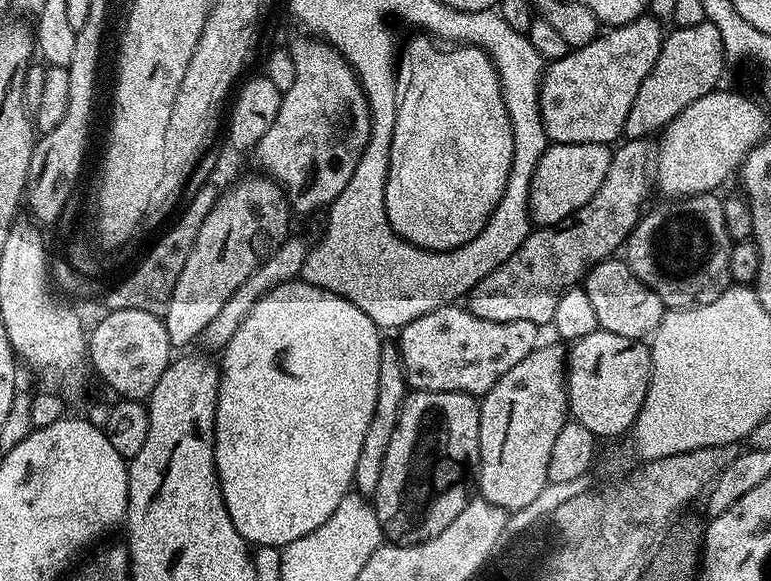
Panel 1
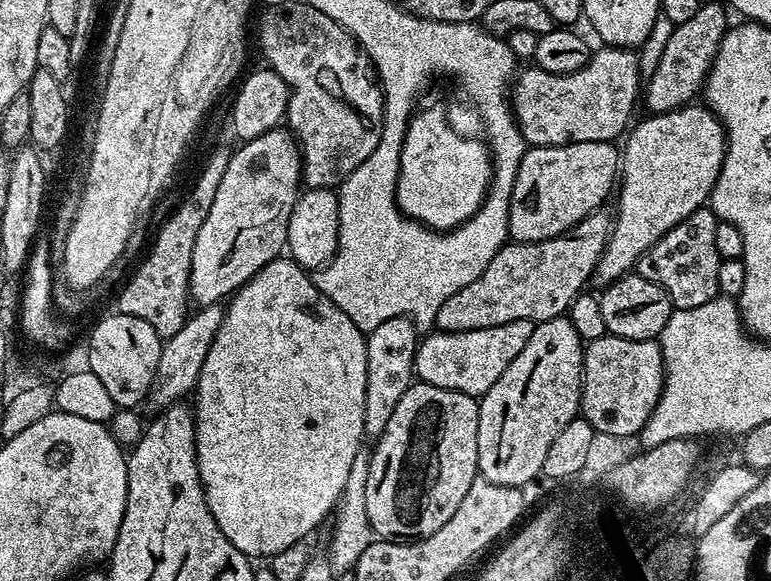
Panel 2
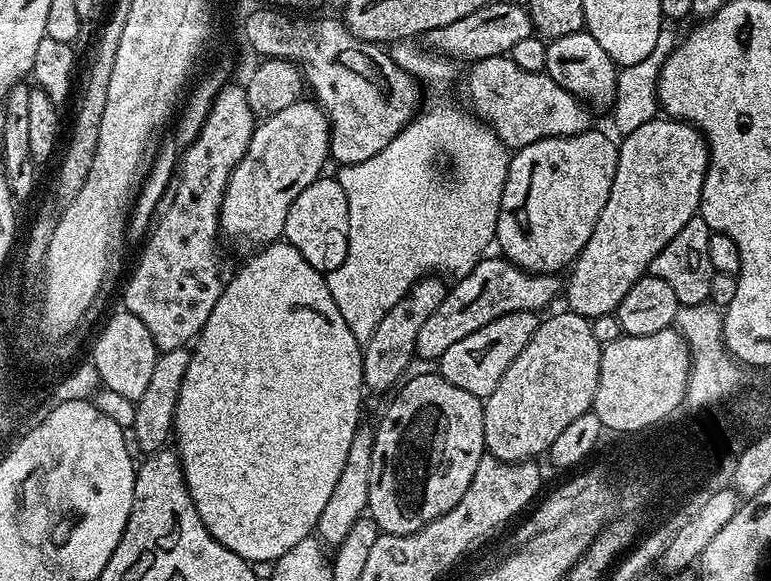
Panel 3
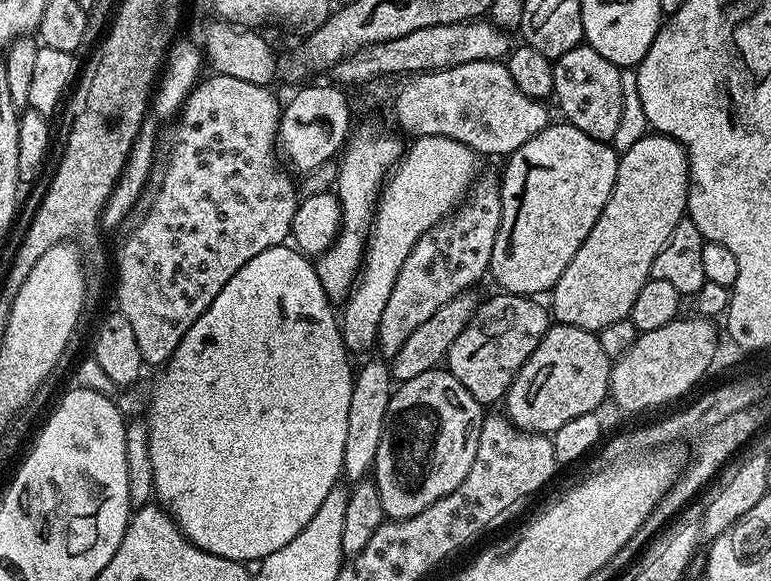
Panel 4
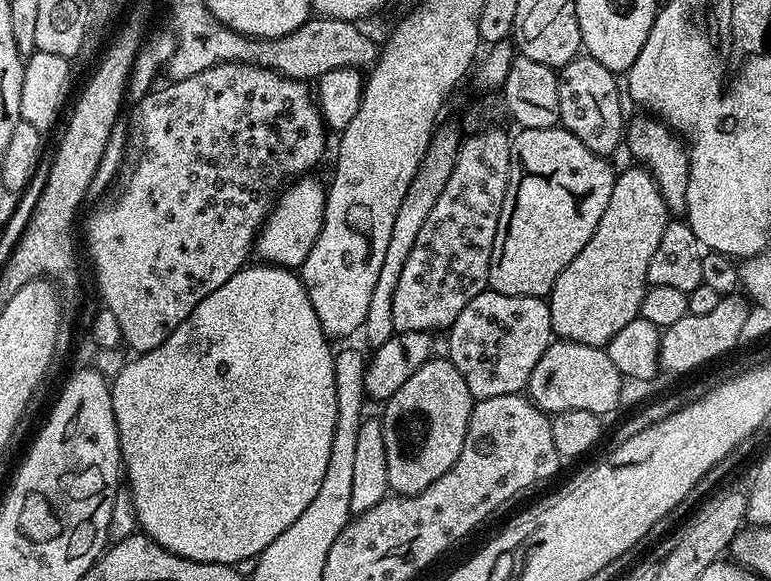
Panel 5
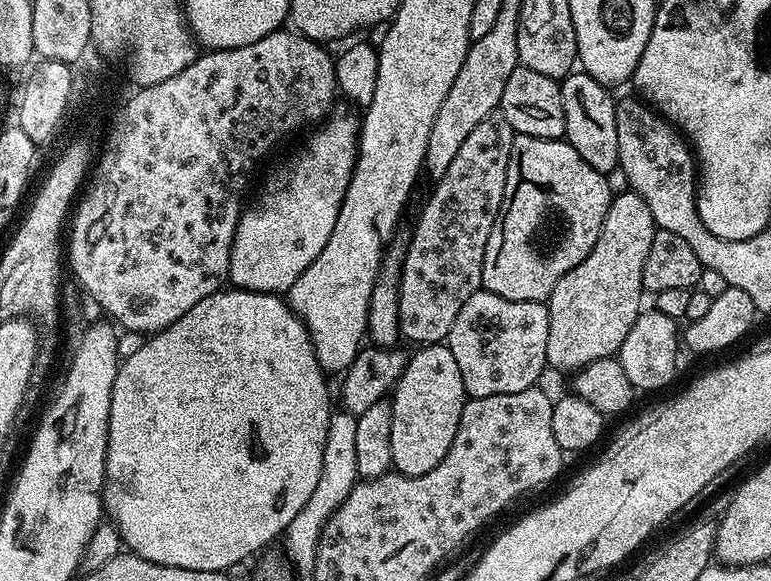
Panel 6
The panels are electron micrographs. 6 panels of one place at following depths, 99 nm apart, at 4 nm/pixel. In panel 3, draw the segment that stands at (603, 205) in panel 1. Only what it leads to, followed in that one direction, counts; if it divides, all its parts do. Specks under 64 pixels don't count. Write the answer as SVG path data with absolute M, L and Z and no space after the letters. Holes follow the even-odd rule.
M489 255L487 258L479 260L474 266L474 270L470 270L470 274L459 277L453 283L456 285L453 288L451 285L445 291L438 310L434 310L434 314L430 314L430 318L426 318L425 324L422 325L422 330L418 330L416 356L419 359L432 360L432 362L439 361L440 356L446 354L446 350L450 350L450 346L454 346L454 342L459 342L462 338L467 338L470 334L474 334L474 330L482 330L482 326L494 322L494 318L502 318L511 312L539 313L540 308L546 307L559 292L561 295L562 280L559 275L527 272L526 269L519 268L517 264L512 264L505 260L503 255L495 255Z

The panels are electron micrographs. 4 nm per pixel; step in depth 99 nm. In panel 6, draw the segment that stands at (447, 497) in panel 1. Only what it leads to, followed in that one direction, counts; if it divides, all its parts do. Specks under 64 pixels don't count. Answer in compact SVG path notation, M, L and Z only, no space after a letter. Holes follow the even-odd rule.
M447 343L425 344L415 349L416 353L408 356L408 365L400 375L400 381L390 393L394 410L394 427L390 430L390 454L392 468L404 476L421 476L430 474L442 458L450 450L454 442L454 434L458 434L458 422L462 418L466 393L462 386L462 370L458 370L458 362L454 362L454 354L450 354Z

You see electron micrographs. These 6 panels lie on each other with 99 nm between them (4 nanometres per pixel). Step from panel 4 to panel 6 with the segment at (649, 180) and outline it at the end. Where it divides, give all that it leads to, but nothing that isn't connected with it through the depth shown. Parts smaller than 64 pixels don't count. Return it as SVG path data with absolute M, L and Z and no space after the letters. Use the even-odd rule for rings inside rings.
M630 190L612 197L594 250L574 270L558 278L558 286L554 286L546 301L550 318L550 334L546 338L549 369L561 368L572 374L590 362L619 353L630 326L634 326L642 311L642 270L657 230L650 206L642 202L637 192Z

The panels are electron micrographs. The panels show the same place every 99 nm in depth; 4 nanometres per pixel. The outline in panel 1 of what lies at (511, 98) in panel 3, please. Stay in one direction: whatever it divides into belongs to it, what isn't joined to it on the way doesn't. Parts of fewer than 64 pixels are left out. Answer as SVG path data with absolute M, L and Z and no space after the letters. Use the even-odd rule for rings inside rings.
M645 14L637 20L631 20L629 24L609 27L586 46L571 49L562 58L551 61L545 67L544 79L540 82L540 113L551 143L594 142L612 146L624 136L626 114L630 114L630 106L634 106L634 98L638 98L638 90L642 82L646 82L646 74L650 74L650 70L654 70L654 62L658 62L665 37L665 33L660 32L660 24L657 17Z

